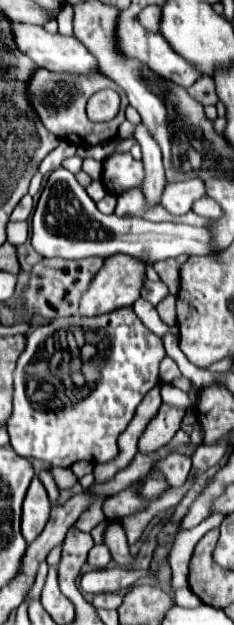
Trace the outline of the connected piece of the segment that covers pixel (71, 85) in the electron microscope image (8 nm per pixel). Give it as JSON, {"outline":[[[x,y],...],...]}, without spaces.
{"outline":[[[37,69],[35,71],[35,79],[31,79],[31,91],[29,91],[29,99],[31,99],[31,105],[35,107],[35,111],[39,113],[39,117],[43,119],[43,125],[55,133],[59,139],[67,139],[75,145],[81,145],[81,139],[87,143],[87,145],[97,145],[101,141],[109,141],[113,137],[117,137],[117,129],[119,125],[125,121],[125,107],[127,107],[127,97],[125,95],[119,95],[121,97],[121,109],[117,113],[115,119],[111,121],[105,121],[105,123],[93,123],[87,119],[85,115],[85,105],[89,101],[89,97],[101,89],[113,89],[117,91],[115,83],[111,83],[107,77],[103,77],[103,73],[95,75],[95,79],[71,79],[69,75],[55,75],[51,71],[43,71],[43,69]]]}

